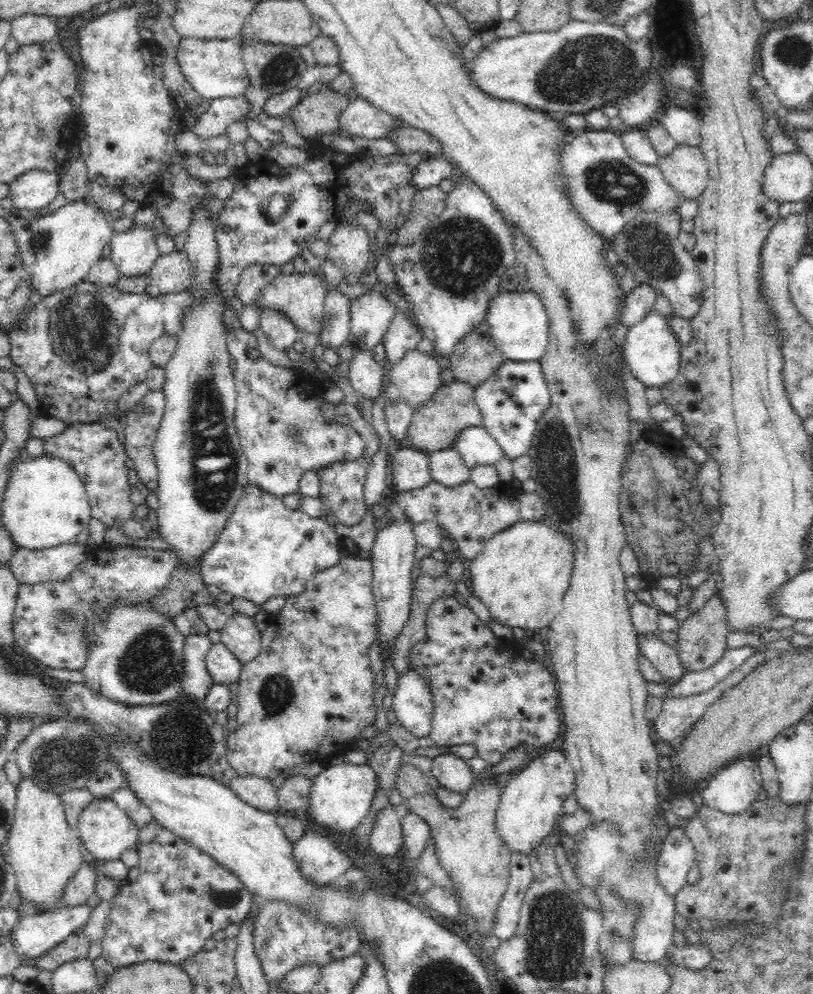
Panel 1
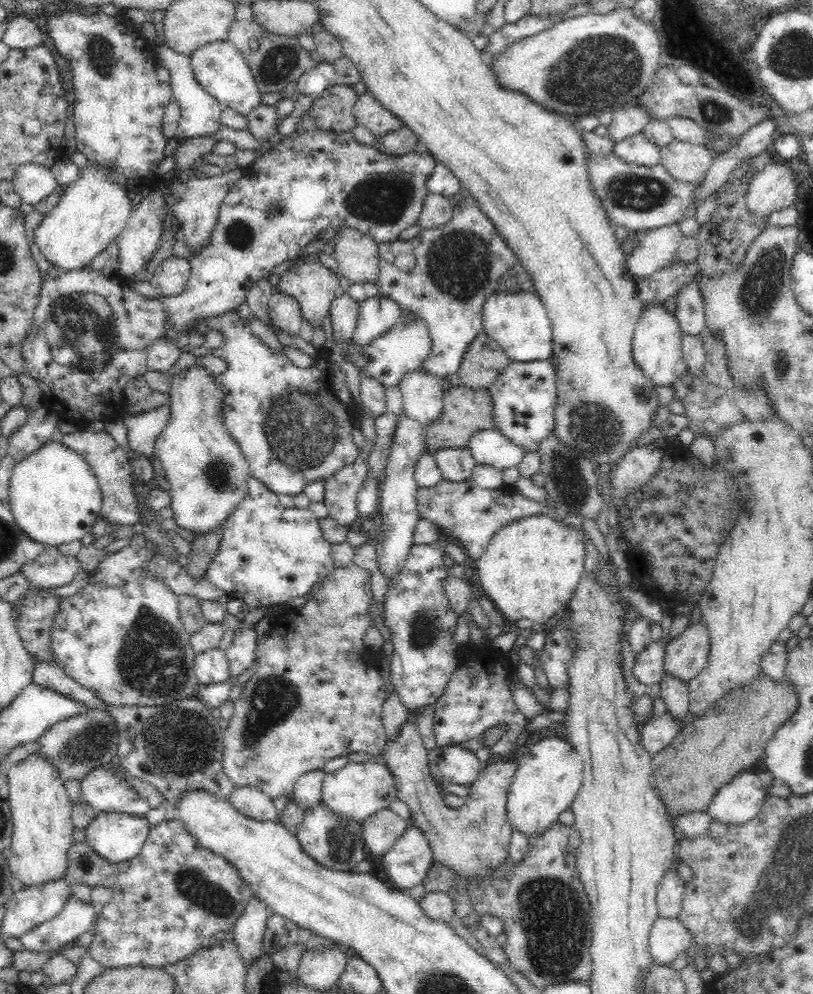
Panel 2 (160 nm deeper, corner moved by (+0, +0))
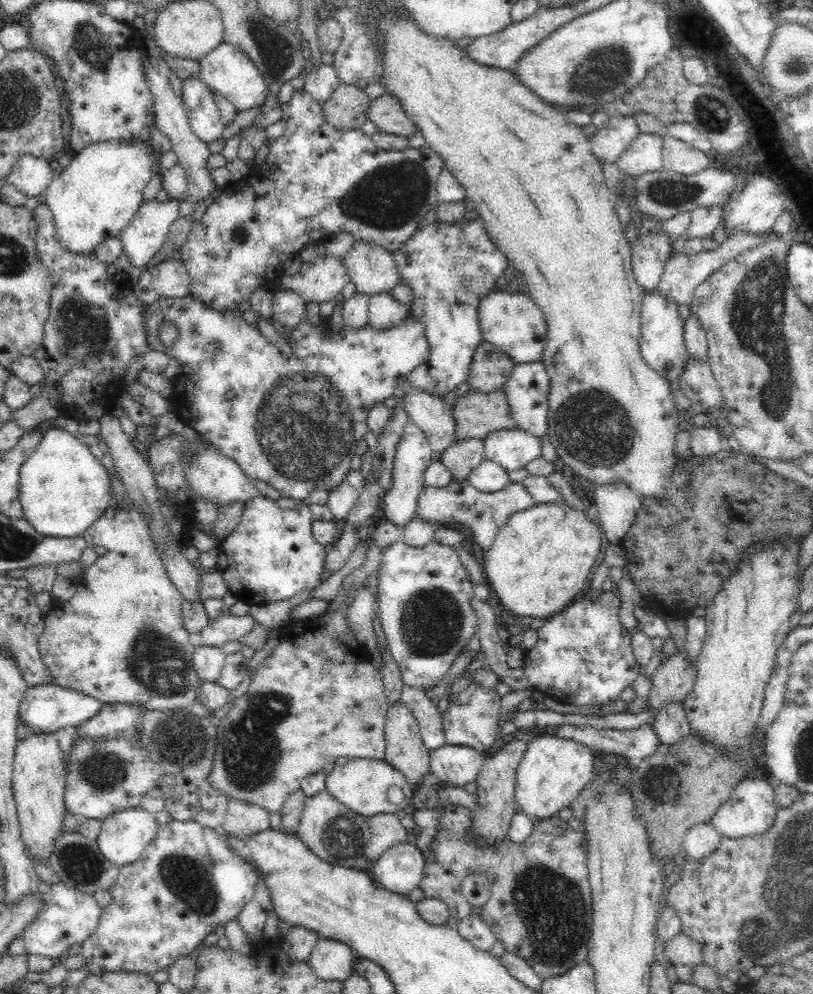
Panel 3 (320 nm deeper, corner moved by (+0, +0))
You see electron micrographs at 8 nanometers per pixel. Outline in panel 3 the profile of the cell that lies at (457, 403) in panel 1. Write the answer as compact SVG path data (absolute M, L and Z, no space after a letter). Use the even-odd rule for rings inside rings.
M470 388L465 395L456 400L452 407L456 421L456 441L468 440L468 438L484 440L491 432L516 428L503 389L483 393Z

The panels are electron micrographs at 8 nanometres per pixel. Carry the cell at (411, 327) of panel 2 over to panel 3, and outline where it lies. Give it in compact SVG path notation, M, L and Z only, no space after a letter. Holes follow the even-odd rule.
M189 292L186 296L180 298L162 298L158 296L154 302L144 304L142 308L142 319L144 319L144 333L152 334L150 328L160 328L160 324L173 324L178 329L178 338L175 346L170 348L169 355L178 361L180 365L180 372L174 378L174 392L170 394L168 399L173 406L172 412L184 423L188 428L198 430L207 441L214 445L220 453L236 461L236 464L242 469L242 472L249 476L249 478L257 478L266 484L271 484L283 497L294 498L298 501L306 499L307 496L316 489L331 491L335 489L351 471L350 461L356 452L357 444L364 439L364 436L369 431L367 427L367 412L375 406L376 403L382 403L390 397L397 397L399 400L404 395L406 388L406 378L408 374L412 373L414 368L423 364L428 358L428 341L424 332L424 325L418 318L410 314L400 324L396 326L382 329L374 328L369 324L362 326L362 328L350 328L345 324L340 327L338 331L331 331L330 323L324 321L319 316L320 322L318 324L312 323L304 312L304 320L296 326L296 328L285 327L286 336L282 337L290 347L292 347L292 356L284 356L280 349L262 336L256 325L250 325L242 317L241 310L224 309L222 311L214 310L201 300L191 296ZM208 345L218 345L216 352L210 352ZM231 391L234 396L228 398L226 393Z

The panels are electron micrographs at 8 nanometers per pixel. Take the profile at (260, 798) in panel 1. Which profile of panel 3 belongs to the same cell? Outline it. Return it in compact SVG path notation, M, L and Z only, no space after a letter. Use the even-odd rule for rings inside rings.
M229 799L222 832L234 836L237 840L248 840L253 834L269 829L270 813L258 805Z

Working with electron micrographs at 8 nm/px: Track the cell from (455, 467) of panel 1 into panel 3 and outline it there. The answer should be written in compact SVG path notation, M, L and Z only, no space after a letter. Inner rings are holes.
M479 438L456 441L439 457L455 480L466 479L470 472L485 459L484 441Z

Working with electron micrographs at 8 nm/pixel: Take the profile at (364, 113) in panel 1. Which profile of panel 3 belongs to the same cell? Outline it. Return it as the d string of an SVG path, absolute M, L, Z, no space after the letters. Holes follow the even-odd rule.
M382 94L372 100L368 117L376 125L377 131L396 136L413 137L418 131L416 123L408 117L402 103L390 94Z

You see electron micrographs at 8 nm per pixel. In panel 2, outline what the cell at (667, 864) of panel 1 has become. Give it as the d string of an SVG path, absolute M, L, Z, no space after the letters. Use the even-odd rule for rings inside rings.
M676 868L664 873L657 886L657 917L678 919L684 896L684 880L676 873Z

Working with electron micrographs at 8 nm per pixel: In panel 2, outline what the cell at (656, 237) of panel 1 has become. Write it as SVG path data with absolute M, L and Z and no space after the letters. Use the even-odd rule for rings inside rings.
M698 278L684 285L676 297L677 309L674 313L681 331L686 335L700 337L701 332L705 330L705 310L698 289Z

